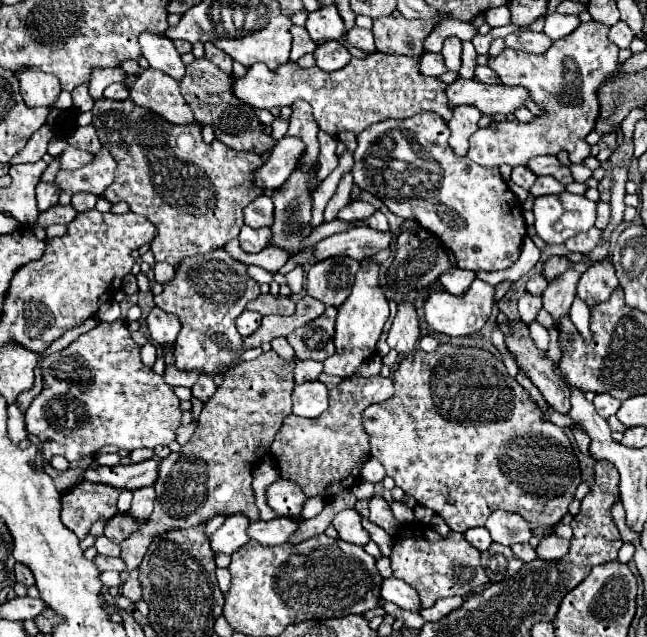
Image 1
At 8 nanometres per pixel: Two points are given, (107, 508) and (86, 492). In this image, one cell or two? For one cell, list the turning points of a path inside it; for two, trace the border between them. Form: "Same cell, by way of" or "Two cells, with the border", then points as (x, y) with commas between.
Same cell, by way of (96, 501)

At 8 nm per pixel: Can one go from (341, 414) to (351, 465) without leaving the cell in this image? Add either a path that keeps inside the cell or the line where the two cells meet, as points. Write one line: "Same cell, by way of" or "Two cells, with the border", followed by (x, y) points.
Same cell, by way of (341, 440)

